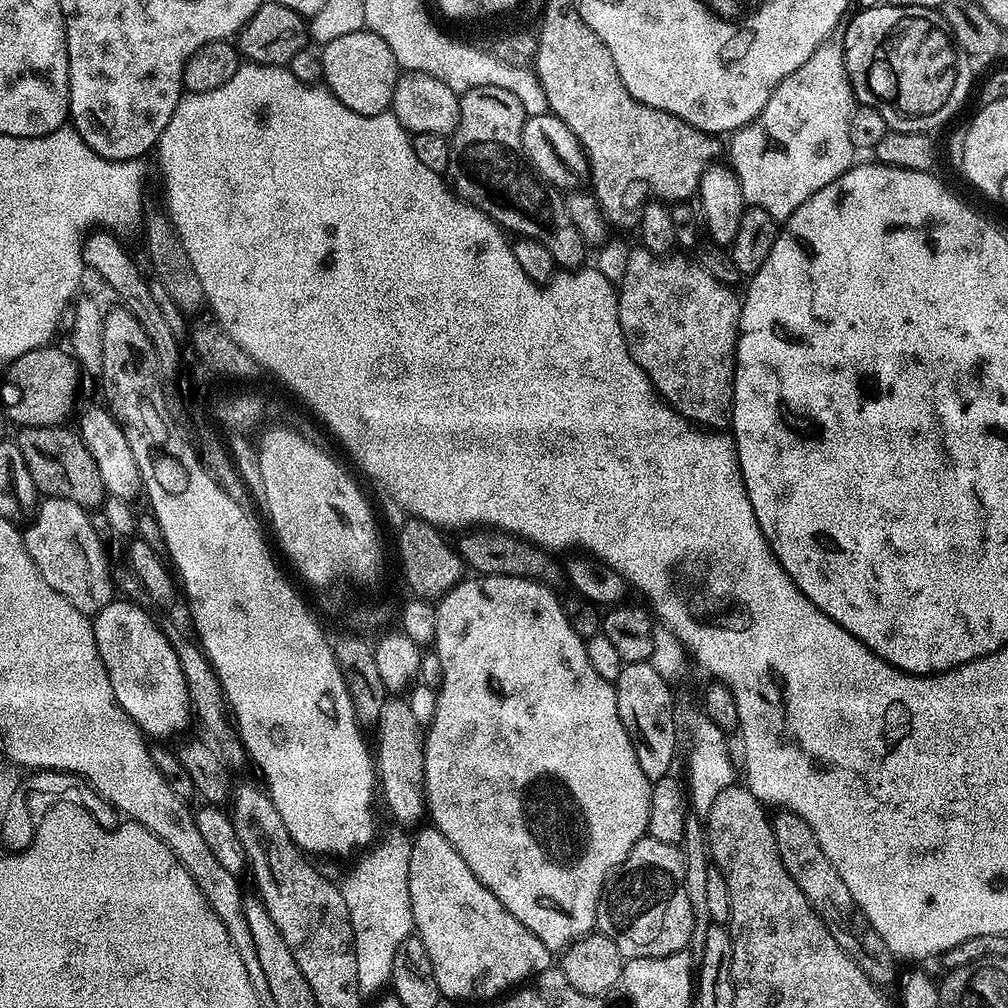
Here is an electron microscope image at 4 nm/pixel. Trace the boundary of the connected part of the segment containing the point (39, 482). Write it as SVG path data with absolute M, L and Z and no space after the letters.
M57 426L55 428L24 428L20 437L15 437L14 443L22 450L22 458L26 458L26 470L30 470L30 478L34 478L34 486L37 493L43 494L45 497L53 496L54 498L66 498L70 502L74 502L78 506L82 506L86 510L99 509L106 499L104 491L104 483L102 482L102 474L98 474L98 466L94 466L94 458L90 456L90 450L86 450L86 442L82 442L79 431L68 429L68 426Z

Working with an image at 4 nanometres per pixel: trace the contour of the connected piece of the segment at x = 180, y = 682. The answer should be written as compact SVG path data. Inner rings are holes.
M113 598L102 611L96 613L92 620L92 629L94 630L94 638L98 642L98 654L102 658L102 662L106 666L106 674L110 678L110 686L114 690L114 698L122 706L122 710L126 710L126 714L130 714L133 722L140 727L140 731L148 738L164 738L160 736L176 736L184 727L187 726L188 720L190 724L190 701L188 699L188 687L186 686L186 678L182 674L182 666L178 662L178 654L174 654L174 646L170 646L167 631L156 625L156 620L144 608L139 608L136 604L131 604L128 600L120 600Z

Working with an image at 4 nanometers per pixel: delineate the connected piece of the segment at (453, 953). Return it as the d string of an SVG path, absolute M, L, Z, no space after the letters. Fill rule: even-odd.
M434 826L427 827L411 837L408 881L414 932L430 954L441 997L445 1001L492 1002L513 986L553 967L553 953L478 882L470 866L462 862L462 854L446 842L444 835Z

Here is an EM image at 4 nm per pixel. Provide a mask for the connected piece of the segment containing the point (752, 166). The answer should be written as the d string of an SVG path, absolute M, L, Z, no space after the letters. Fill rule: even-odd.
M829 38L823 40L818 46L818 50L814 50L814 54L810 54L810 58L806 58L806 62L802 62L802 66L798 66L798 70L794 70L794 74L790 74L786 78L782 78L782 82L778 82L778 86L770 94L766 106L760 111L760 115L755 116L746 127L739 128L731 137L732 160L730 159L730 167L735 170L738 182L741 183L745 201L753 208L766 210L766 214L773 216L777 222L783 222L787 220L790 214L794 214L794 210L798 210L798 206L802 206L802 202L806 202L806 198L810 198L815 192L822 190L822 186L834 182L834 178L838 178L846 169L853 167L854 159L852 160L852 155L854 155L854 149L850 142L850 114L853 107L854 93L844 61L843 39Z

